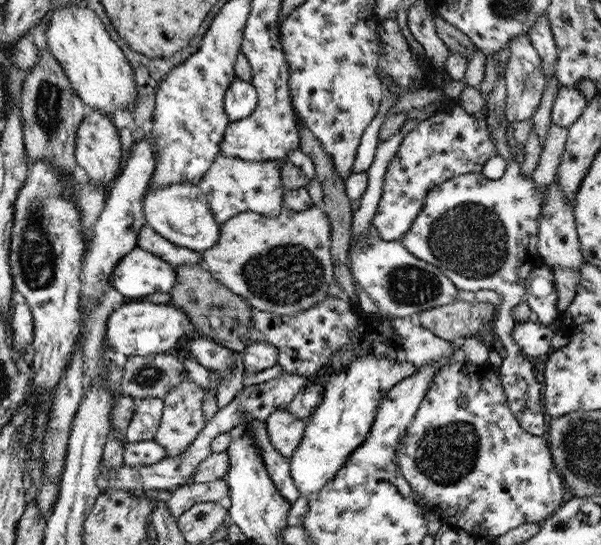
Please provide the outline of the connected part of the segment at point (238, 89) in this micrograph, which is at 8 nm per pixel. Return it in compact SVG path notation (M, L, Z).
M236 76L224 93L223 110L230 122L249 116L256 107L256 91L253 86Z

